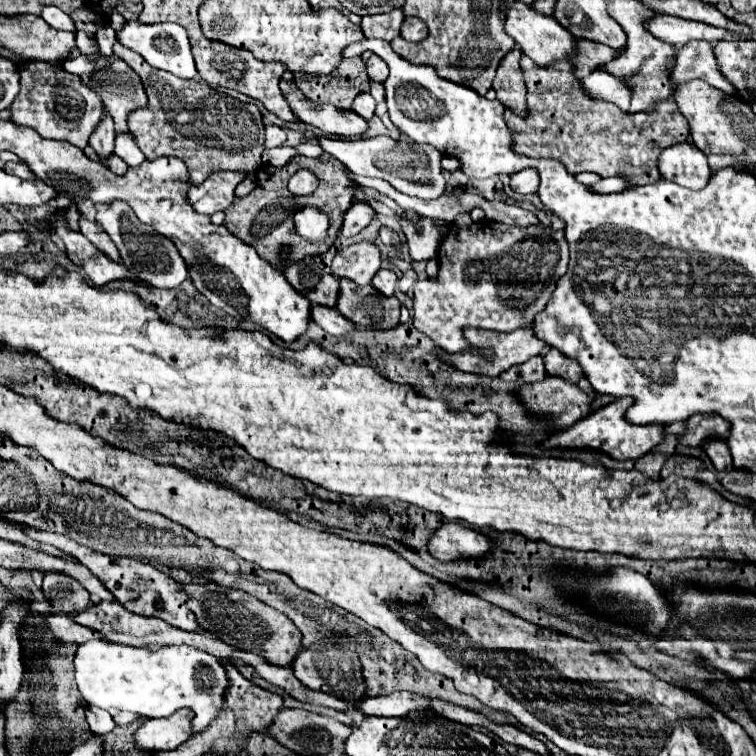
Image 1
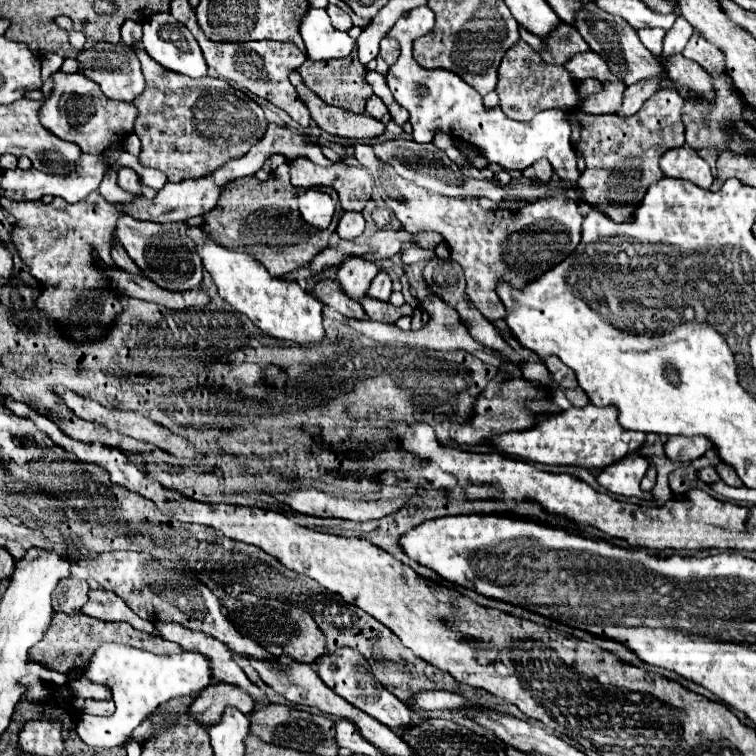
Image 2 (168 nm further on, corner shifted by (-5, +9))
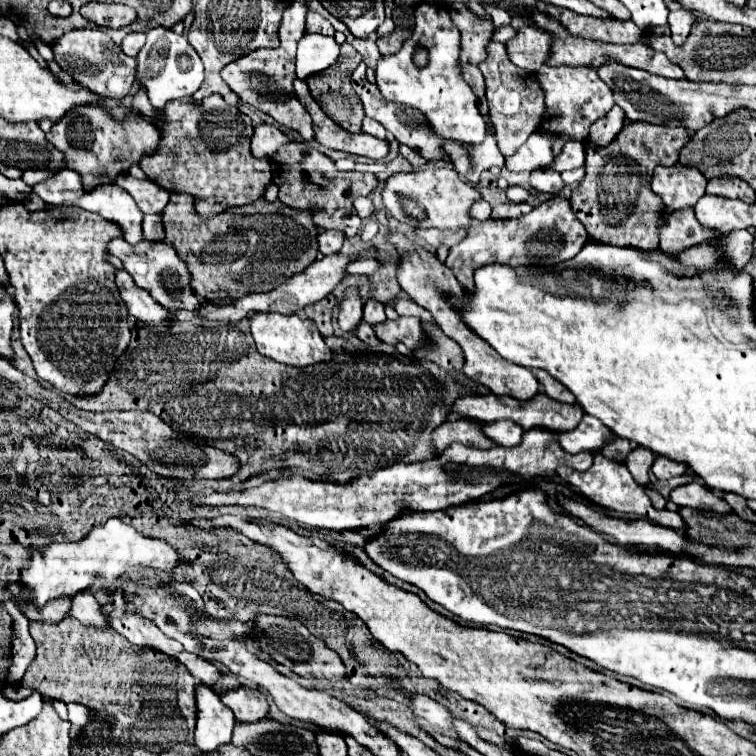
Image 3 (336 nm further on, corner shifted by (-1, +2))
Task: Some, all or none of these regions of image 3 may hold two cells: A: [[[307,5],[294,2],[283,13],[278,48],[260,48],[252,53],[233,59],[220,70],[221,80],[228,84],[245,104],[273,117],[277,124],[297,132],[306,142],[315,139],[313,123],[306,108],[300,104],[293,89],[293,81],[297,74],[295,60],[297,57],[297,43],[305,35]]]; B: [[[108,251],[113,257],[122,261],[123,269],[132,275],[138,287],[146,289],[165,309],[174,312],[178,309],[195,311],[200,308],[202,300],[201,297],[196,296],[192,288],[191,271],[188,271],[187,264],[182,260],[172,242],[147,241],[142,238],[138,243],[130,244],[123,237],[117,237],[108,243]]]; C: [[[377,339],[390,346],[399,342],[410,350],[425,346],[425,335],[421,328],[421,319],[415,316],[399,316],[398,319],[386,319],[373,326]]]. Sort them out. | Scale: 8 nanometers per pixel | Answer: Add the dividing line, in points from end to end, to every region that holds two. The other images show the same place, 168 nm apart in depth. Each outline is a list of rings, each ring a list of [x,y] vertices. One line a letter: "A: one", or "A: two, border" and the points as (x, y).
A: one
B: one
C: one

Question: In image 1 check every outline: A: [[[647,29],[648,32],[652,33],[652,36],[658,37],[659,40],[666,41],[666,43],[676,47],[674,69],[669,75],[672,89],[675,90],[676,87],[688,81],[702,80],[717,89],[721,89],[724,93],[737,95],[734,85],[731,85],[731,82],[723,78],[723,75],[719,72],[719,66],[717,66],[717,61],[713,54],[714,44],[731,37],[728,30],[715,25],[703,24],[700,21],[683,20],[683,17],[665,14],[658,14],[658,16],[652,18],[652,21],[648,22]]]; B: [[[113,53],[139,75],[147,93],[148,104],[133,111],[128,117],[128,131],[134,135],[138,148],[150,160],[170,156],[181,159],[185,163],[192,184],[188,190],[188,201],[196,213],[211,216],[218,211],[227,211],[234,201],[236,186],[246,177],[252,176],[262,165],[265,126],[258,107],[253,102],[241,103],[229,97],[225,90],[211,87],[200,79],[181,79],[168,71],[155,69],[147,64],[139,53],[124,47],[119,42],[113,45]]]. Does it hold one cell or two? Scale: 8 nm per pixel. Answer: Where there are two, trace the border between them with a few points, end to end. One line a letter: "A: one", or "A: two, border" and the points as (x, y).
A: two, border (713, 44), (708, 40), (694, 39), (682, 44), (676, 50)
B: two, border (247, 176), (236, 171), (219, 170), (212, 172), (201, 182), (192, 186)

